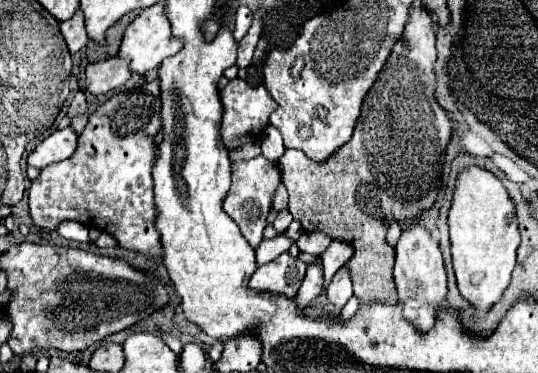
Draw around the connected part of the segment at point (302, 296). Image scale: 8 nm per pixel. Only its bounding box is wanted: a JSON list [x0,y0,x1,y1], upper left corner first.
[295,256,323,306]

